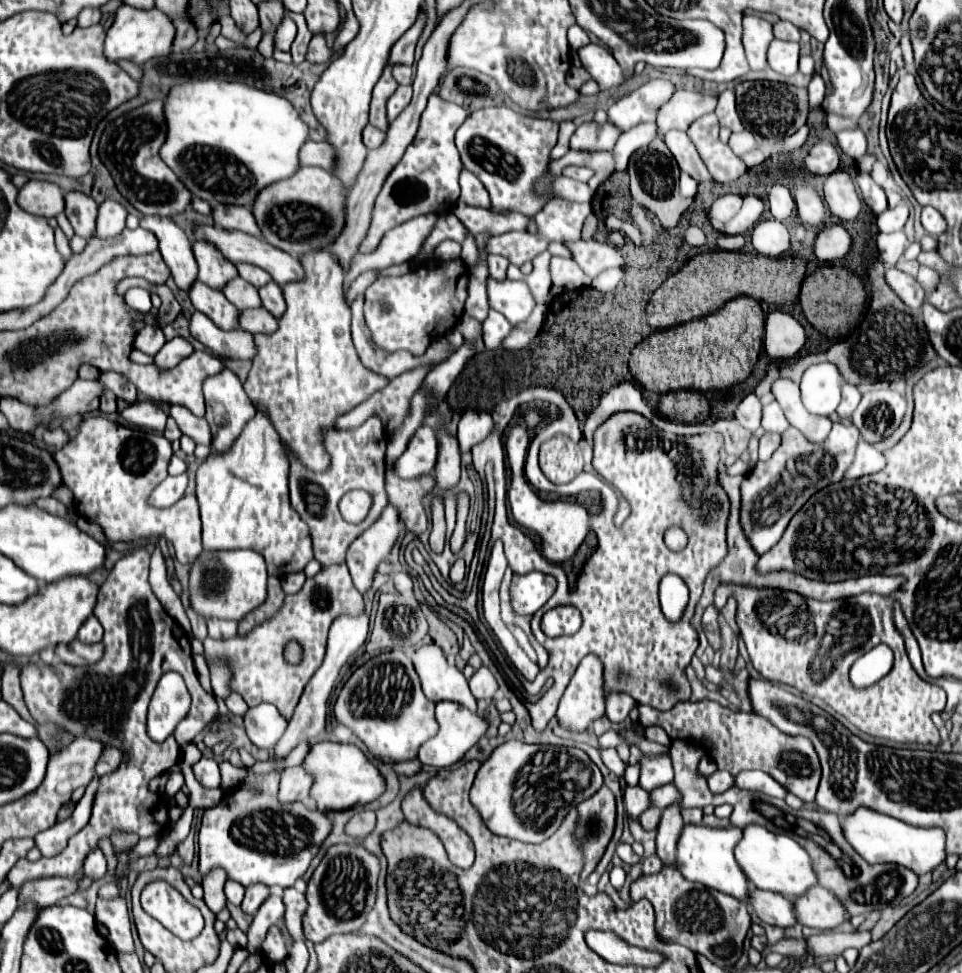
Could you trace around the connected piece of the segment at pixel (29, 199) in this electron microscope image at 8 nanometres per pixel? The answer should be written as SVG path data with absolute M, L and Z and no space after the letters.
M29 180L19 190L19 206L29 214L55 218L59 212L63 212L65 202L63 202L63 192L57 184L43 180Z

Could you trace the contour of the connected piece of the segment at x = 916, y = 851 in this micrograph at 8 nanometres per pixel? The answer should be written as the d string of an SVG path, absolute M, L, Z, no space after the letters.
M859 806L855 812L841 818L841 828L845 840L853 846L861 858L869 864L893 862L915 870L915 874L925 874L945 860L945 832L941 828L915 828L897 818L885 816L881 812Z

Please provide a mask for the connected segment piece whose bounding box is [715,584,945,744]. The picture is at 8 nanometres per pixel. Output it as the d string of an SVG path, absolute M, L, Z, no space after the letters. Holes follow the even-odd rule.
M721 584L715 592L715 606L723 608L729 596L737 600L737 626L749 650L751 664L763 678L795 686L809 696L821 698L869 736L907 744L941 742L931 714L945 708L945 694L939 686L915 674L905 656L903 636L895 628L893 612L885 598L863 594L855 598L855 602L847 602L845 608L837 604L833 618L833 602L813 602L797 598L797 594L757 590L743 584ZM875 644L887 644L893 650L893 668L879 682L857 689L847 682L849 668L857 660L857 654L869 652Z

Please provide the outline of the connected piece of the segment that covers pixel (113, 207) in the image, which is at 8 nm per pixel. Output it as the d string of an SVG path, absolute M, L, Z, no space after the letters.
M105 200L99 206L97 226L95 226L93 236L95 238L113 238L113 236L121 234L125 228L125 218L127 218L127 210L119 202Z

